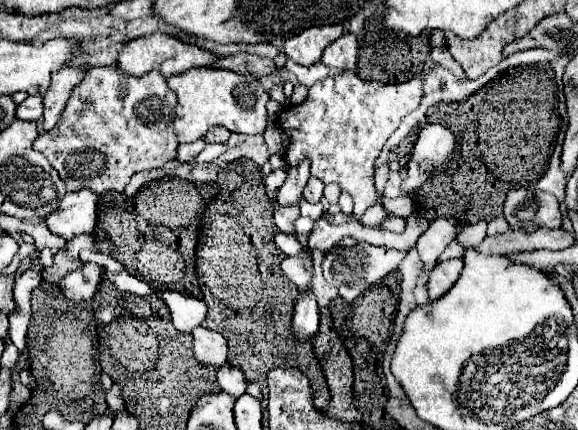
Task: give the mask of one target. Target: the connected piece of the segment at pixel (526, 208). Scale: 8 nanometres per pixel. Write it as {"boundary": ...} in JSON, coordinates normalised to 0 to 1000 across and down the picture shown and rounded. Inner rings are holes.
{"boundary":[[[907,435],[889,440],[875,453],[872,505],[882,533],[924,537],[931,528],[972,528],[972,491],[965,463],[941,444],[917,449]]]}

